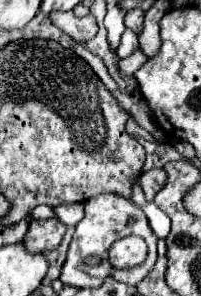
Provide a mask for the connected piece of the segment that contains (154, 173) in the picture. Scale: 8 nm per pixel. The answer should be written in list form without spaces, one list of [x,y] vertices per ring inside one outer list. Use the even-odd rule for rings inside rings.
[[[162,168],[151,169],[151,171],[145,171],[145,173],[139,175],[139,185],[141,185],[147,201],[151,201],[151,199],[155,197],[155,193],[159,191],[159,187],[161,187],[163,183],[166,183],[166,181],[167,174],[163,173]]]

